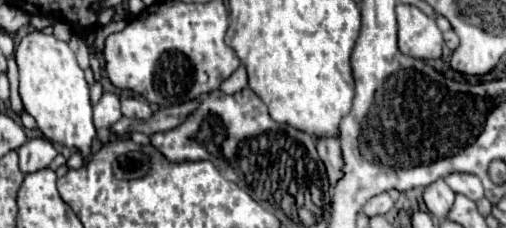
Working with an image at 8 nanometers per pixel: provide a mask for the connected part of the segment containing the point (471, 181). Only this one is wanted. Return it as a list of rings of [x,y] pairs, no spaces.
[[[452,173],[450,177],[446,177],[446,183],[450,185],[450,189],[454,193],[466,195],[472,201],[478,201],[484,197],[484,189],[482,189],[480,179],[470,173]]]

